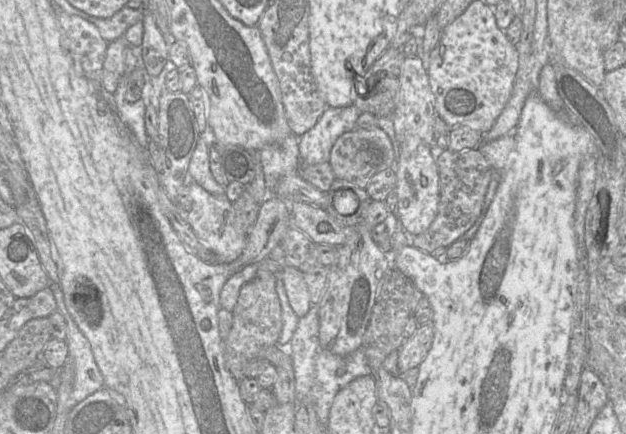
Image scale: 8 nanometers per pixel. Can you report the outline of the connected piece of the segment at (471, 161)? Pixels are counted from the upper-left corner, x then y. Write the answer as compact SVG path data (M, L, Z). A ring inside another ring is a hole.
M479 148L461 151L446 149L436 157L435 163L439 175L438 211L431 225L424 232L411 236L411 245L427 253L431 253L439 247L449 247L473 226L481 213L484 197L493 177L493 172L496 172L492 169Z

